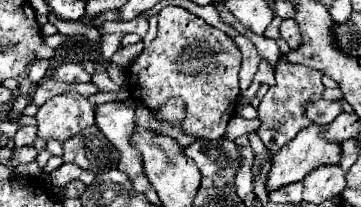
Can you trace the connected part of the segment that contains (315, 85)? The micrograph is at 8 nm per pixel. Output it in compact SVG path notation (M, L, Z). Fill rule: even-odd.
M280 60L276 68L276 86L272 86L266 96L262 98L258 106L258 116L262 120L262 126L258 130L260 140L264 142L266 148L272 152L278 152L288 140L292 140L302 128L310 126L312 122L304 116L304 104L312 100L320 100L324 92L322 86L322 74L316 72L314 68L300 66L300 64L290 64Z

